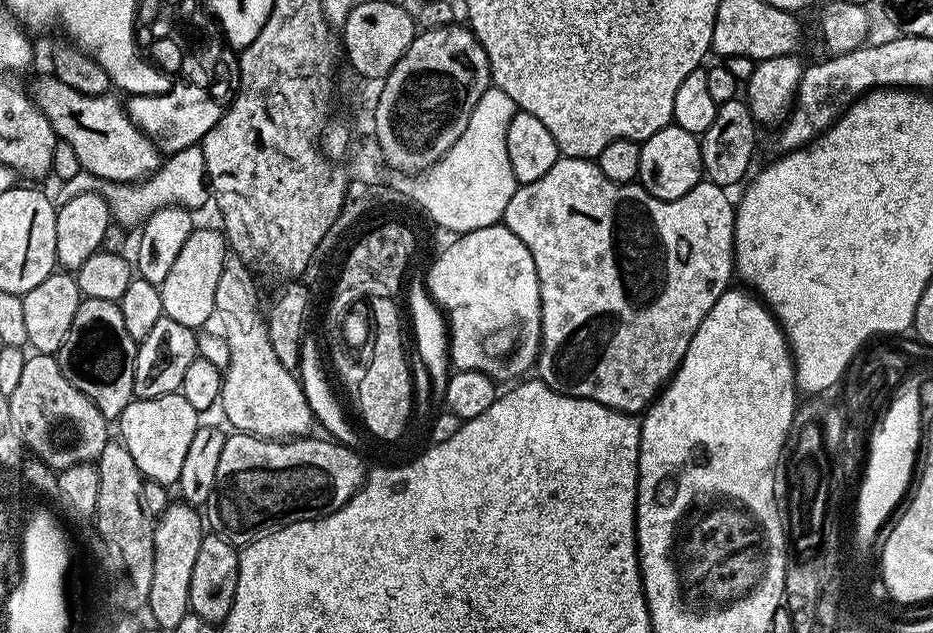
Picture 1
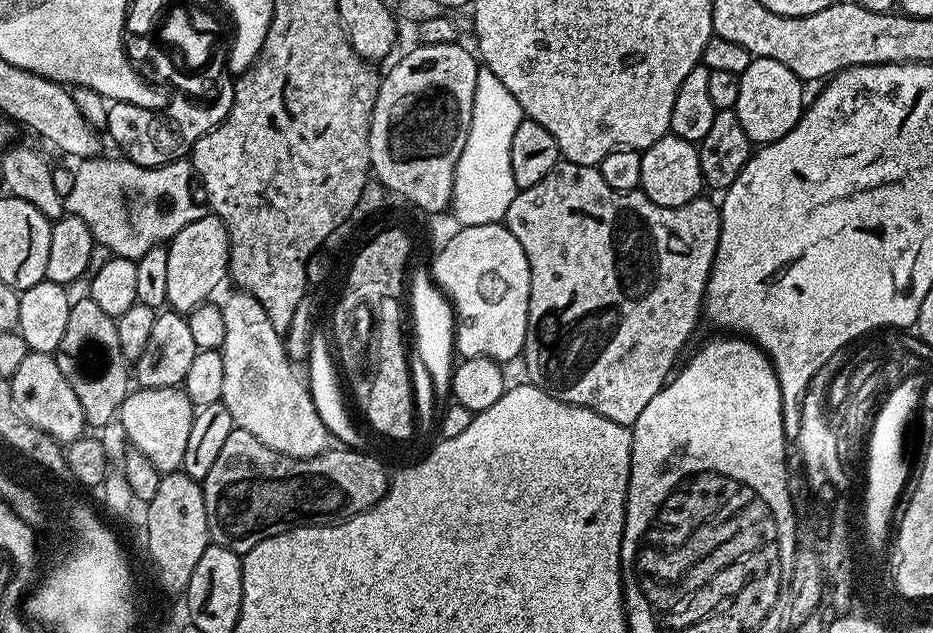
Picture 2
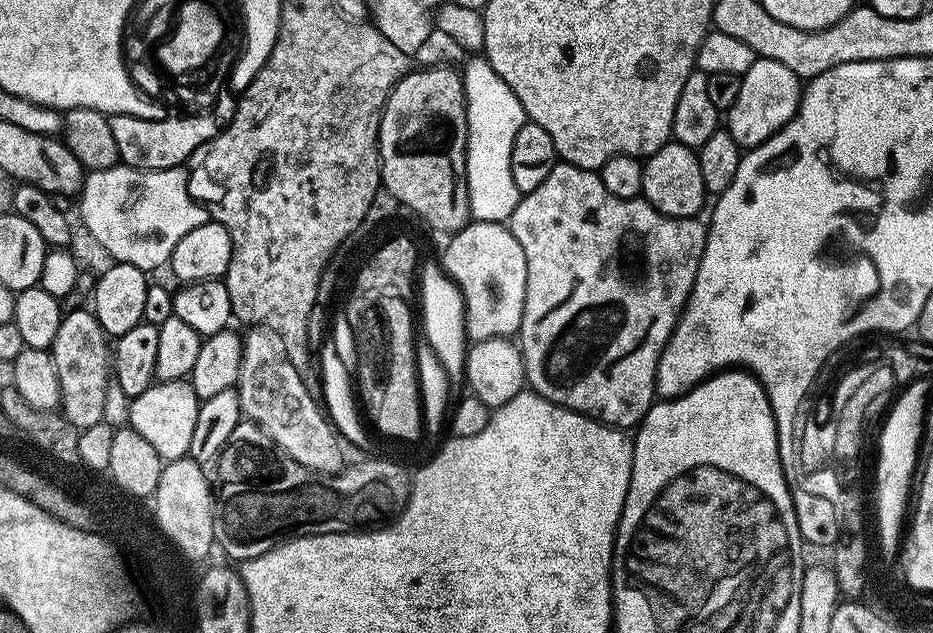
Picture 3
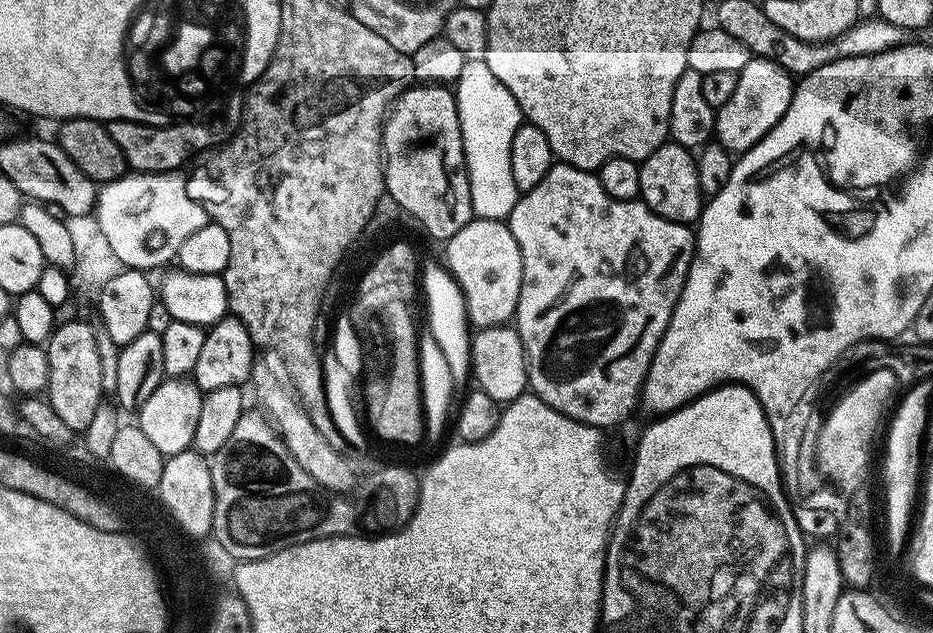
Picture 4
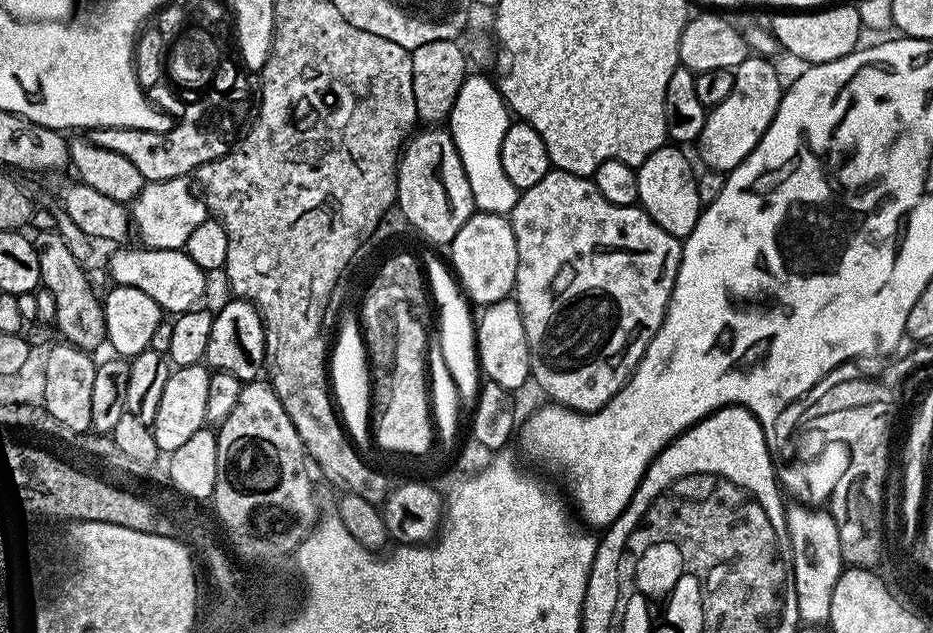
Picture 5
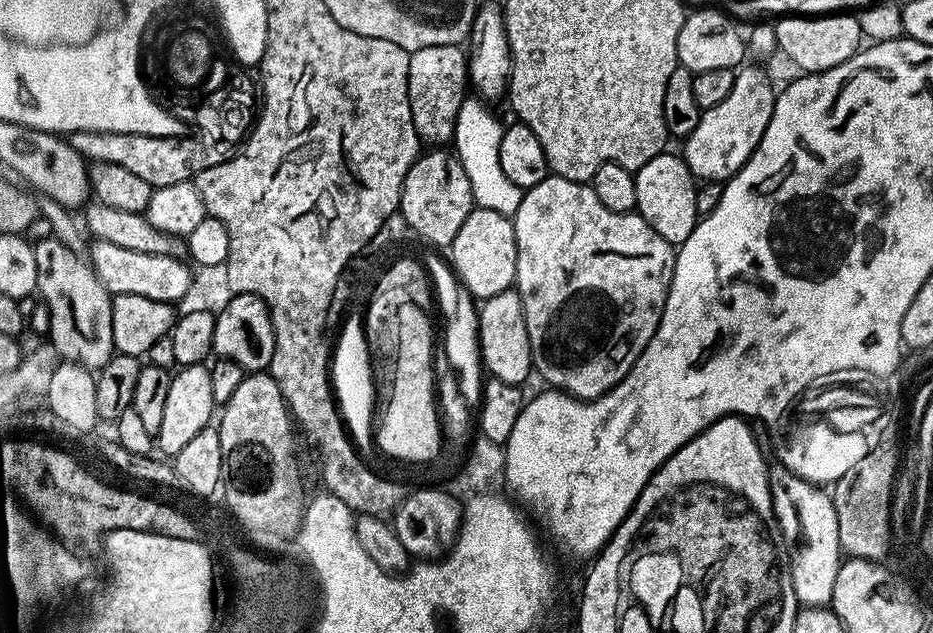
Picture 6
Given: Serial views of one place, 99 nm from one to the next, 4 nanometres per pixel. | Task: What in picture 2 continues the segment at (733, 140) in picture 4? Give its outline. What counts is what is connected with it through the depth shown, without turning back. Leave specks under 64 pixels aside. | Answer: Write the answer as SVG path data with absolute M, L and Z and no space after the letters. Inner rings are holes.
M755 57L750 66L740 73L738 102L734 111L748 139L763 146L780 140L800 120L806 100L803 81L784 63Z

